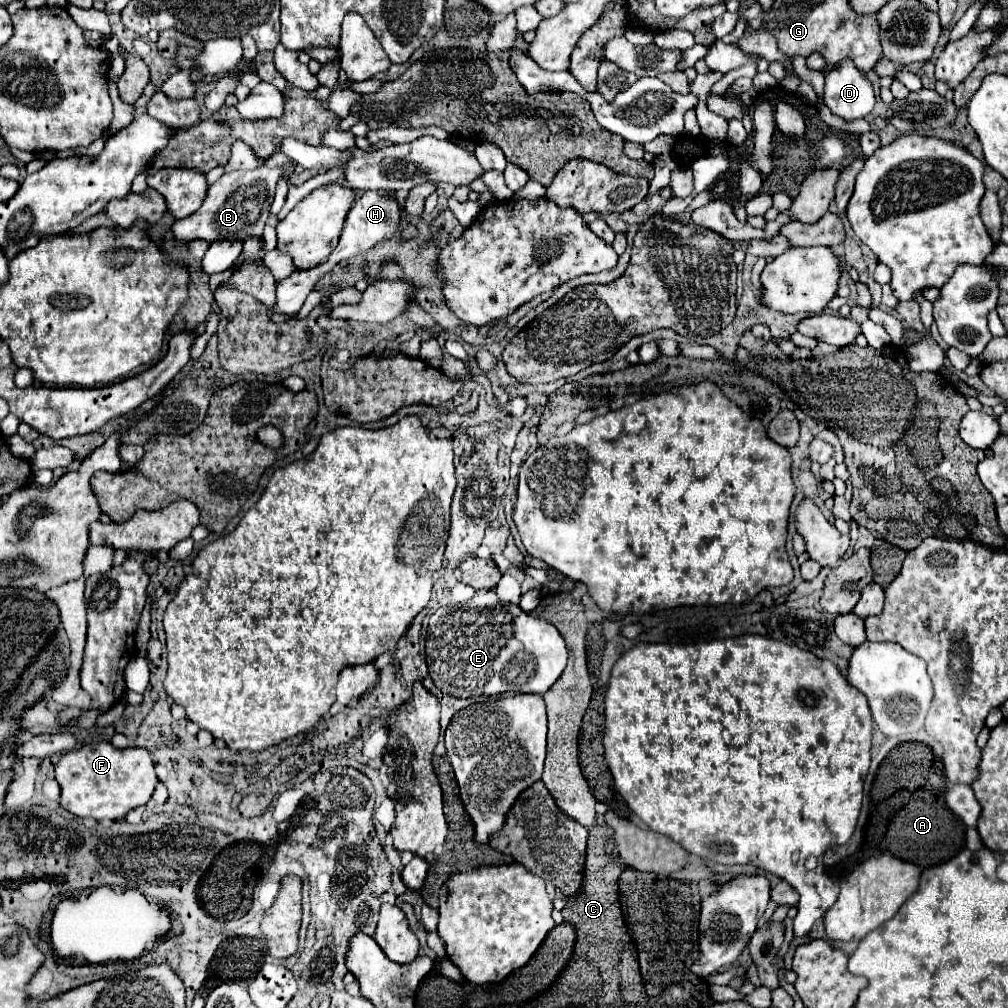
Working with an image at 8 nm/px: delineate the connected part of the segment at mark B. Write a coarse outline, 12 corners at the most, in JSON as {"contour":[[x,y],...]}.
{"contour":[[328,168],[222,174],[178,240],[262,236],[278,180],[302,186]]}

